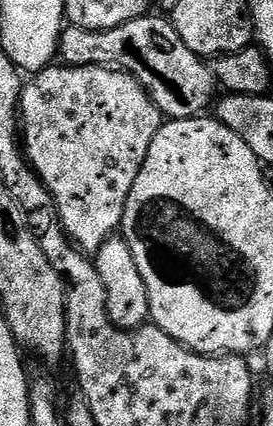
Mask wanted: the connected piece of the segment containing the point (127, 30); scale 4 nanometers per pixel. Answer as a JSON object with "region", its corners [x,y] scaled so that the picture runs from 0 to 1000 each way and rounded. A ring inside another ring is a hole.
{"region":[[[553,40],[491,42],[410,70],[315,70],[249,59],[216,87],[212,134],[253,155],[403,155],[425,164],[451,164],[516,195],[568,251],[615,279],[725,277],[755,261],[744,256],[758,246],[762,256],[795,230],[795,195],[769,157],[725,127],[678,113],[678,99],[663,94],[663,85],[648,85],[641,61],[623,47],[608,40]]]}

